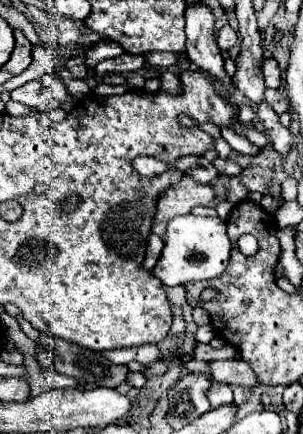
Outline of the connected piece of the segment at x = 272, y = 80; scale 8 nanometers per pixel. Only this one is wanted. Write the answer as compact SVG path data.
M267 57L263 61L263 75L265 75L265 85L269 89L279 89L281 87L281 69L273 57Z

